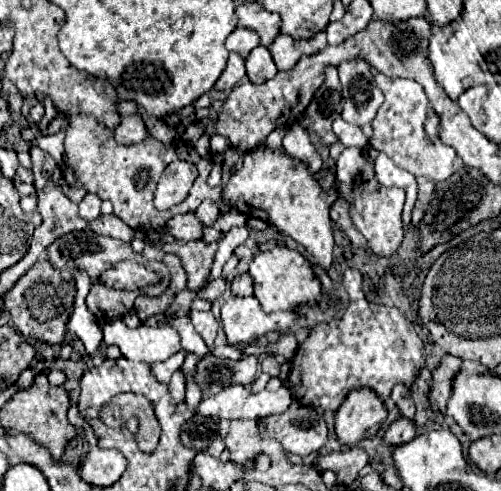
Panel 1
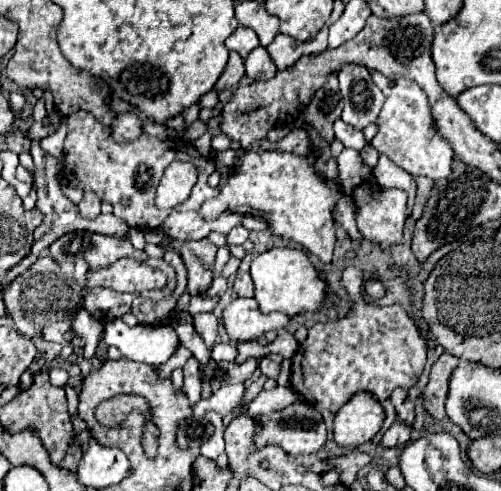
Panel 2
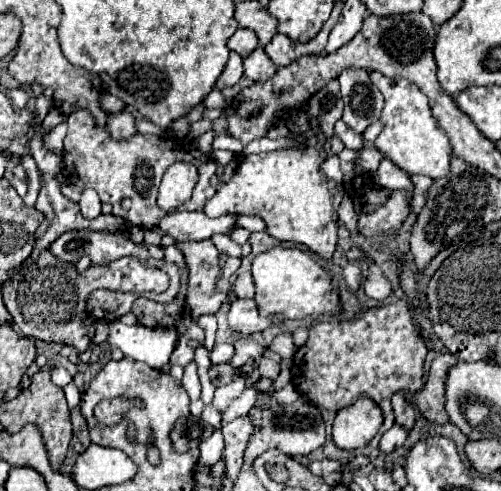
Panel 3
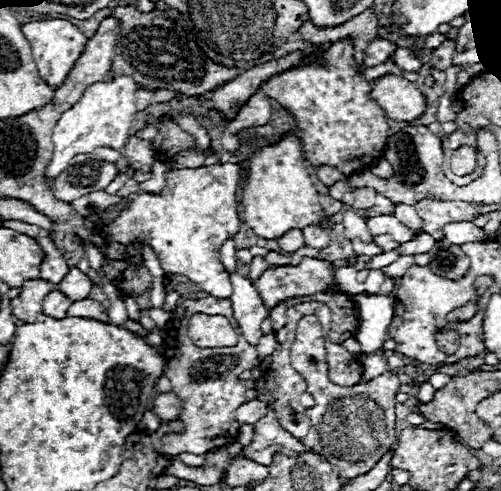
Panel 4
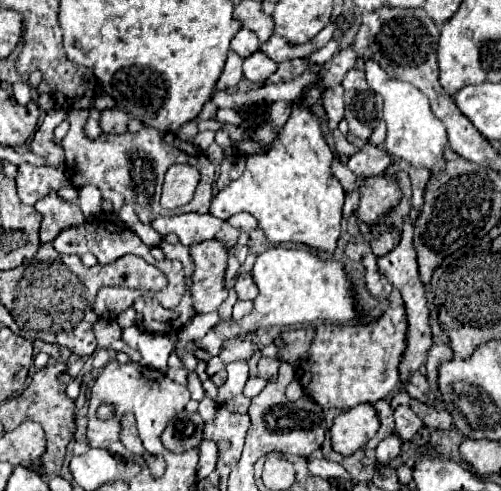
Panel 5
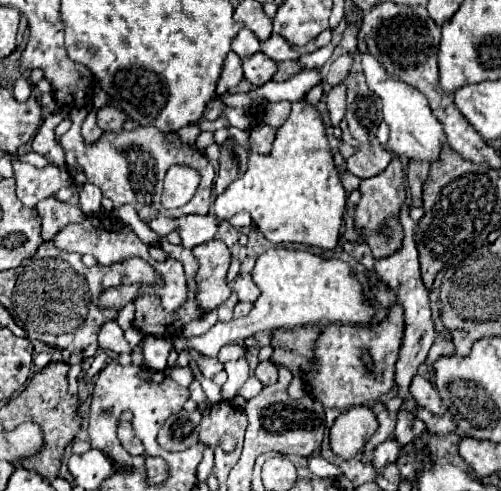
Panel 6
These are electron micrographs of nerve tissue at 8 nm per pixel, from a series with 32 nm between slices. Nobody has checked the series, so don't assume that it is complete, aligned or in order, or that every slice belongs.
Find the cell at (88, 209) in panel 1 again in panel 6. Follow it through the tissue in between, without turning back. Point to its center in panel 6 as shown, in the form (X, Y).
(90, 199)

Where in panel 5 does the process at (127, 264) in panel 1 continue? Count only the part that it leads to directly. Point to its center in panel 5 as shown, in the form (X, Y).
(52, 298)

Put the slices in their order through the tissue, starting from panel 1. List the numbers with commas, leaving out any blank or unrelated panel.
1, 2, 3, 4, 5, 6

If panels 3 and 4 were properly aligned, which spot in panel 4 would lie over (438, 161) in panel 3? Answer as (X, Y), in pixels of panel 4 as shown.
(121, 86)

